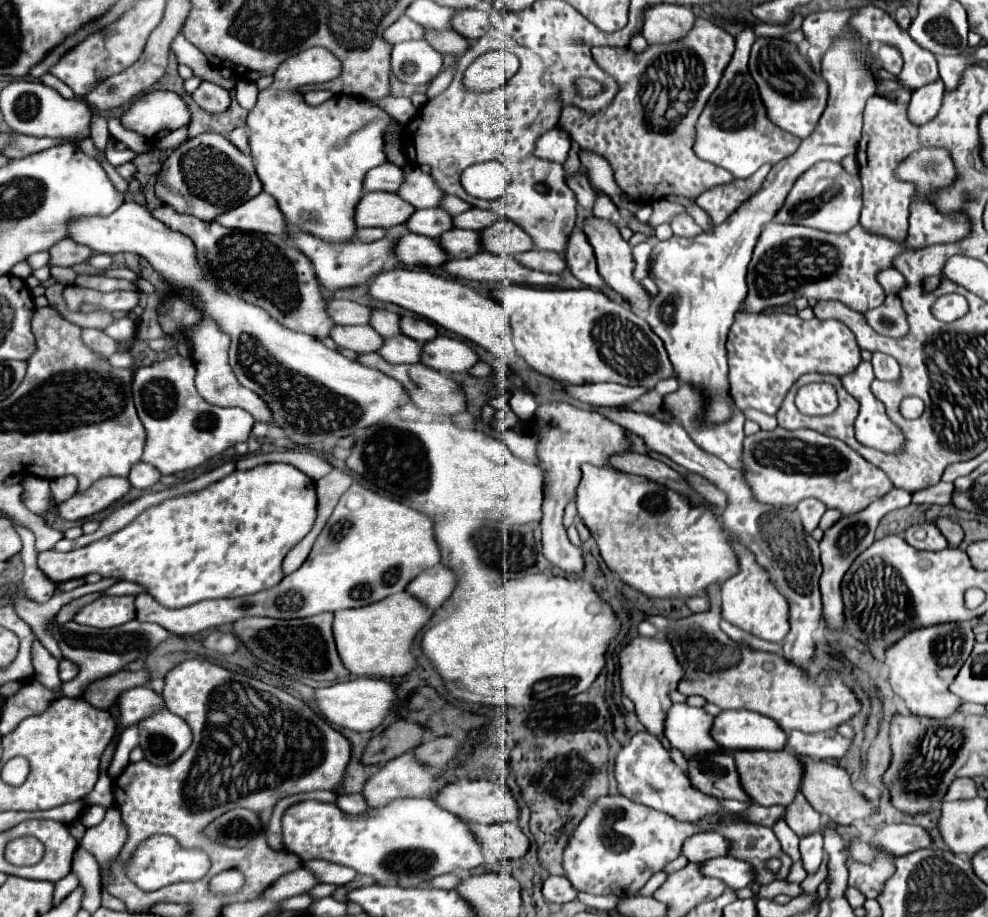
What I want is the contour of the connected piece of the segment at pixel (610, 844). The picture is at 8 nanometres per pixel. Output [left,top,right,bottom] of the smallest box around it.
[564,795,786,897]

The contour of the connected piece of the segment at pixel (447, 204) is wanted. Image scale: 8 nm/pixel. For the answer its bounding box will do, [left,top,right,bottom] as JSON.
[440,195,470,217]

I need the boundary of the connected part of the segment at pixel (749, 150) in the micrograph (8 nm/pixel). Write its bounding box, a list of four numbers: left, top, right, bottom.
[694,29,800,177]

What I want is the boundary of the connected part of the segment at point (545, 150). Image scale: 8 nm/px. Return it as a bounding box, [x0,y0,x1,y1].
[534,127,570,163]

